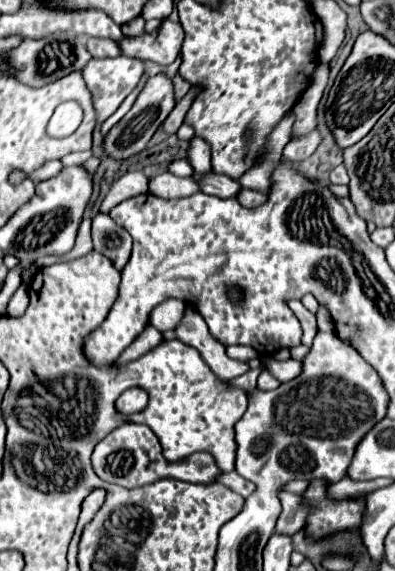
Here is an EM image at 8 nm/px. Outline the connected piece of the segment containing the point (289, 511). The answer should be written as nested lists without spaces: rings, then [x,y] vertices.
[[[279,493],[279,501],[283,505],[283,511],[277,521],[277,535],[295,535],[299,529],[303,529],[303,519],[307,515],[305,505],[299,495],[295,493]]]

